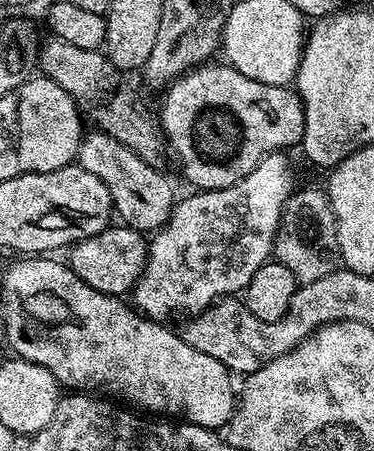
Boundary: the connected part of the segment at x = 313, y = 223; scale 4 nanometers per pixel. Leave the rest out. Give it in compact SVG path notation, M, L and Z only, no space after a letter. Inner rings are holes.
M310 187L307 191L297 190L286 203L286 211L274 238L273 258L292 272L299 285L320 281L328 273L342 267L340 241L336 237L336 217L325 190Z

